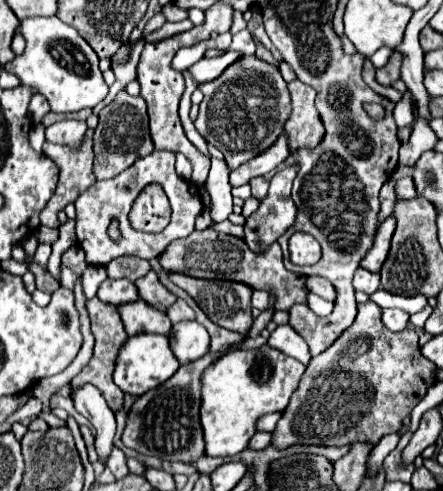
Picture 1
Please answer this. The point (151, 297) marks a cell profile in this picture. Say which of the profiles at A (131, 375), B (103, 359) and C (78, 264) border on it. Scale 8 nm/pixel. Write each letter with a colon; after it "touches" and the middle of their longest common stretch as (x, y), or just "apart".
A: apart
B: apart
C: apart

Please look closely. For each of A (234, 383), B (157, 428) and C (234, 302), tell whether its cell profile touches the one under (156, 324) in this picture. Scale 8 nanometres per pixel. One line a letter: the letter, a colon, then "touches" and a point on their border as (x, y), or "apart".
A: apart
B: apart
C: apart

